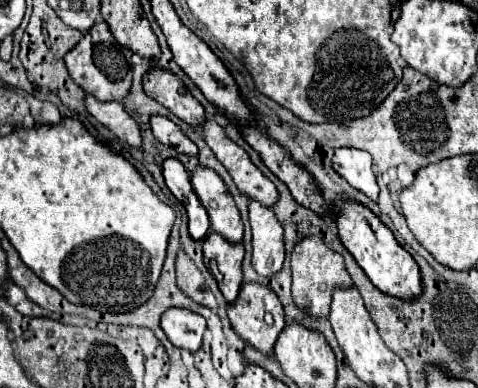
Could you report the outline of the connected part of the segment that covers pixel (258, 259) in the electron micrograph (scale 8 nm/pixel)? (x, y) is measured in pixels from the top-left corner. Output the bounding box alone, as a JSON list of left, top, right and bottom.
[249,201,285,275]

